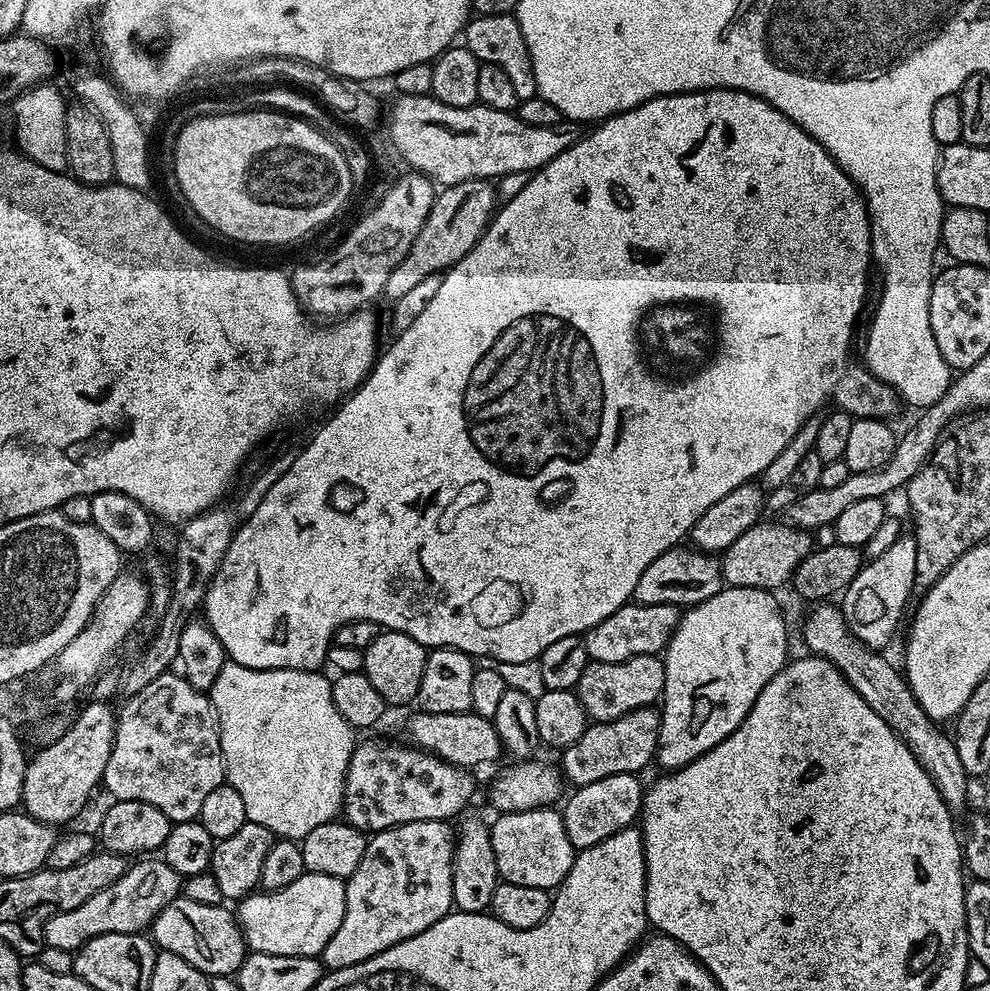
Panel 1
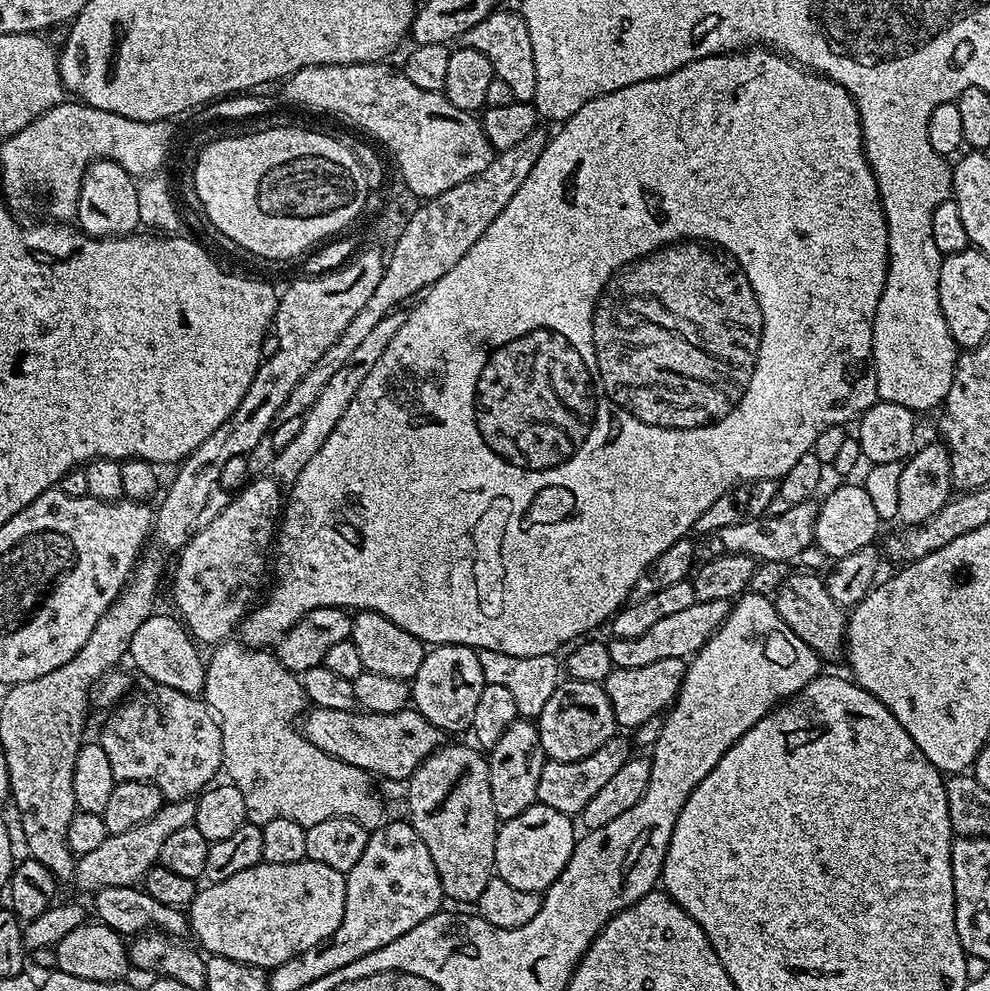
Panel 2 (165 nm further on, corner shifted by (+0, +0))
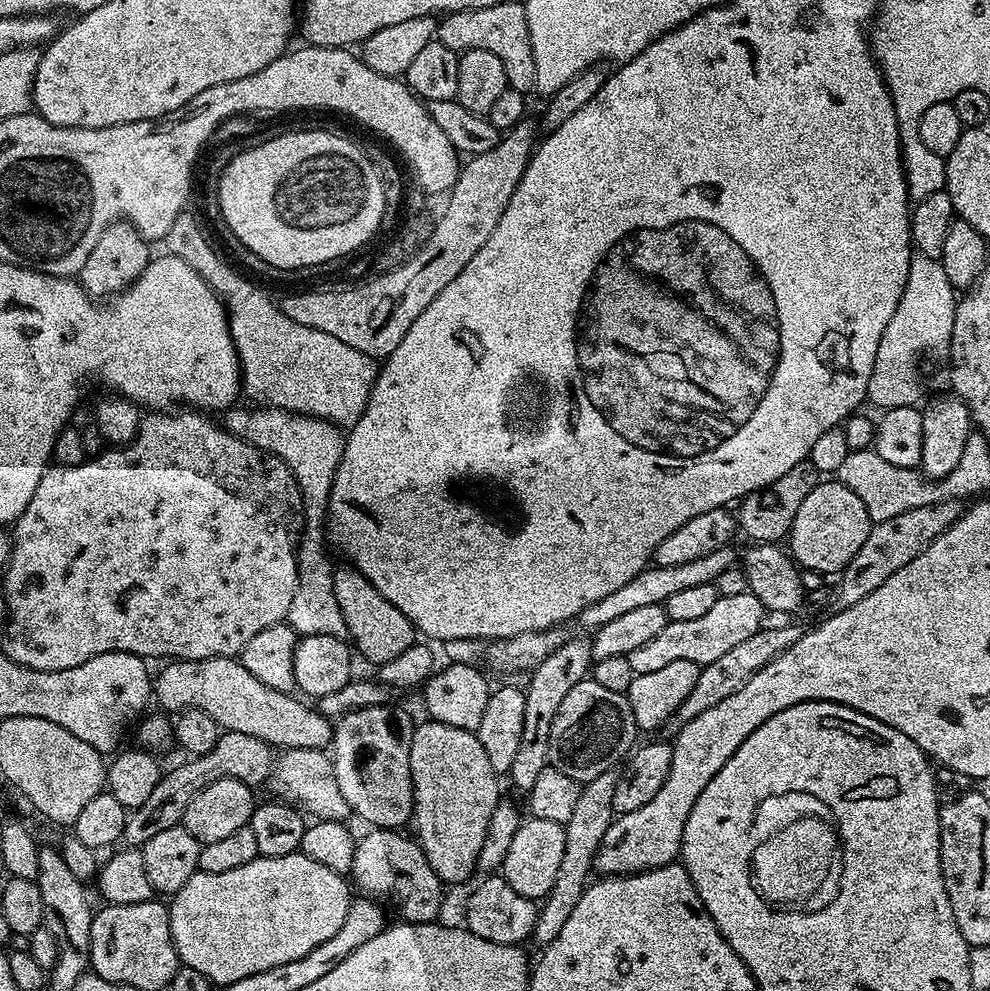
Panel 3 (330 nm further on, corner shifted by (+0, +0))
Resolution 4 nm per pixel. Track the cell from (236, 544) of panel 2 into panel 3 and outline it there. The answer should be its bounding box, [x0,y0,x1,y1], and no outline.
[2,410,306,672]

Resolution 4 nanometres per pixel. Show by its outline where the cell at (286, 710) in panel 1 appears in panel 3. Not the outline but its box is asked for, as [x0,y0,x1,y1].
[266,748,350,821]

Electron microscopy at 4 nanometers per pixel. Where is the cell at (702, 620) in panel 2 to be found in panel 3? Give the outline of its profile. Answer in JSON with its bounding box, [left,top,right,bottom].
[627,591,766,674]

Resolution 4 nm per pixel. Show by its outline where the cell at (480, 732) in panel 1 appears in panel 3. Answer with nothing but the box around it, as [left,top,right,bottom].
[154,656,333,750]

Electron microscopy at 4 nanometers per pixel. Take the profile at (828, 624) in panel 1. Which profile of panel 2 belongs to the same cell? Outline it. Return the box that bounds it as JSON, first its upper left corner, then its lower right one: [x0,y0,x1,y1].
[774,572,848,658]

